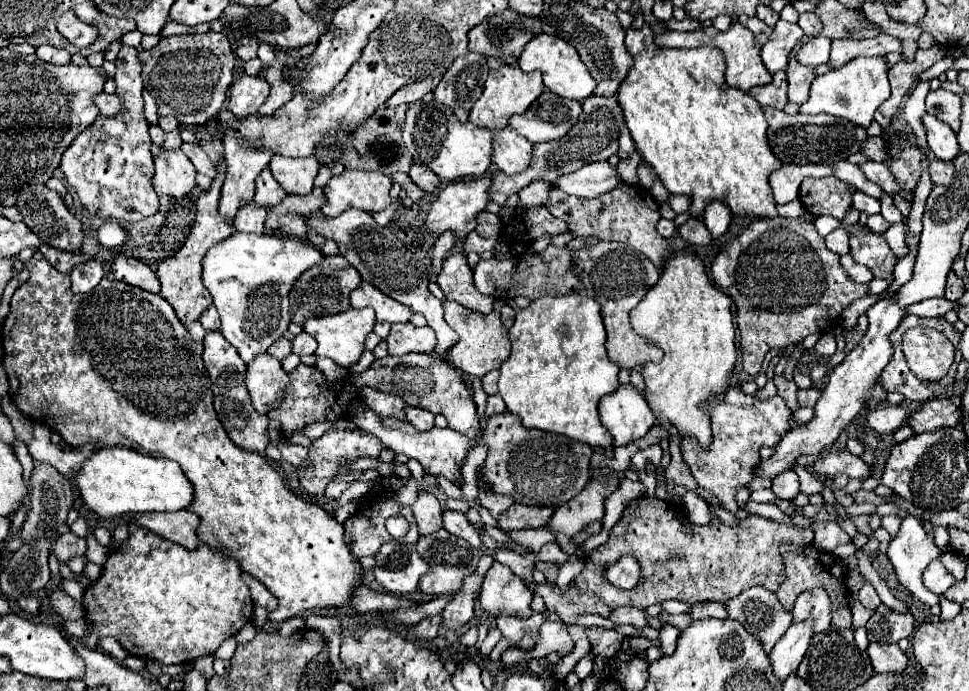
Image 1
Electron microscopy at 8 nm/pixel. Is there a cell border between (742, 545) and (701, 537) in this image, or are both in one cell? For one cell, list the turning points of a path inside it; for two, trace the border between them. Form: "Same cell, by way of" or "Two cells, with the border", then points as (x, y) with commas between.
Same cell, by way of (740, 551), (708, 538)

